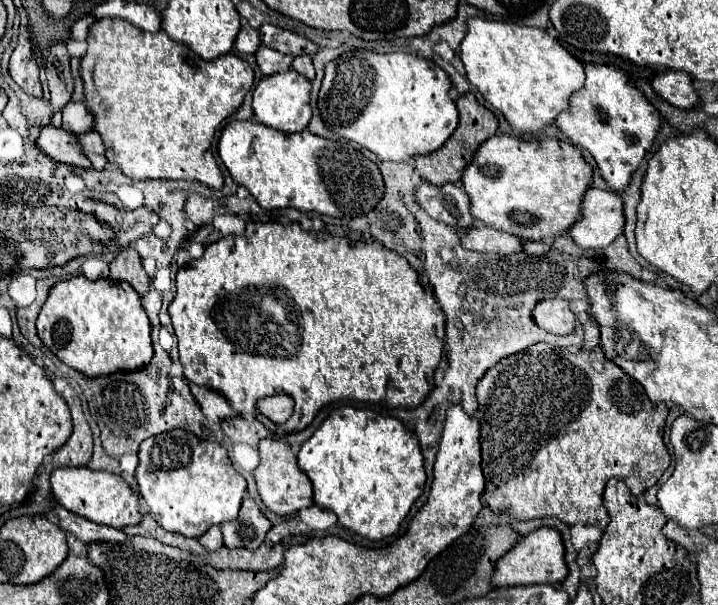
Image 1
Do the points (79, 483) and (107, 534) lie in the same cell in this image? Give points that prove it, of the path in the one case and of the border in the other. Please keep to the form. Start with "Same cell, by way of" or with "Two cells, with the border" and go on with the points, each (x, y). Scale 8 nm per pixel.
Two cells, with the border (54, 502), (90, 522), (123, 530)

